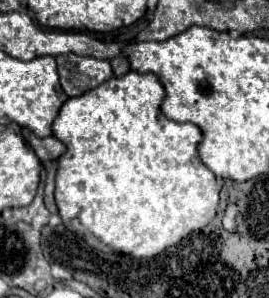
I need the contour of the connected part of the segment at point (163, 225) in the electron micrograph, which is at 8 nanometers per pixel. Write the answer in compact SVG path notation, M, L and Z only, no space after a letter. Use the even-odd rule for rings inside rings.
M129 71L123 77L111 77L107 79L103 85L79 95L79 97L71 97L63 103L55 123L53 123L53 135L59 137L59 141L65 143L67 151L63 153L63 157L59 159L59 169L57 169L57 185L55 185L55 201L59 207L59 215L63 219L63 223L67 225L67 229L71 229L75 235L83 237L87 241L87 245L91 245L97 251L109 253L125 253L136 259L152 258L159 253L163 253L165 249L169 249L171 245L177 245L181 239L185 239L189 233L203 229L205 225L209 225L213 221L213 217L217 215L217 205L219 205L219 185L215 175L201 163L197 147L203 139L203 133L197 125L193 123L175 123L169 121L163 111L161 111L161 103L165 99L165 89L159 81L159 77L155 73L137 73L137 71Z

